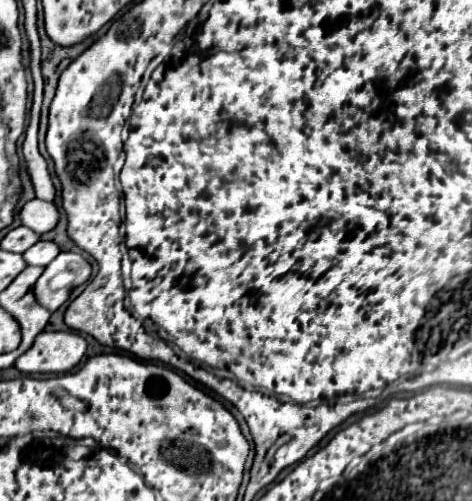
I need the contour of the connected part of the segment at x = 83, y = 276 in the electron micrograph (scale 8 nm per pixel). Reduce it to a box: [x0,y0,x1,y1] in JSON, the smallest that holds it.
[34,252,92,312]

